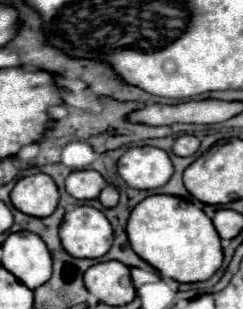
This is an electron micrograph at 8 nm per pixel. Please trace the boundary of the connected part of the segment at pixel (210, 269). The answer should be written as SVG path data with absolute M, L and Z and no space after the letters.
M151 195L129 215L127 235L133 251L153 265L163 277L179 283L207 281L223 263L221 239L211 219L193 203L173 195Z

